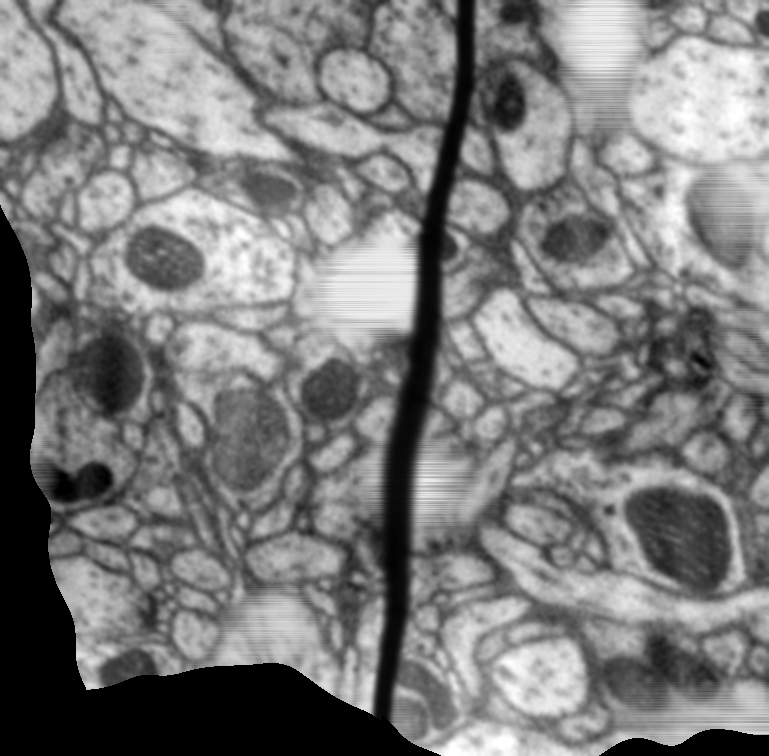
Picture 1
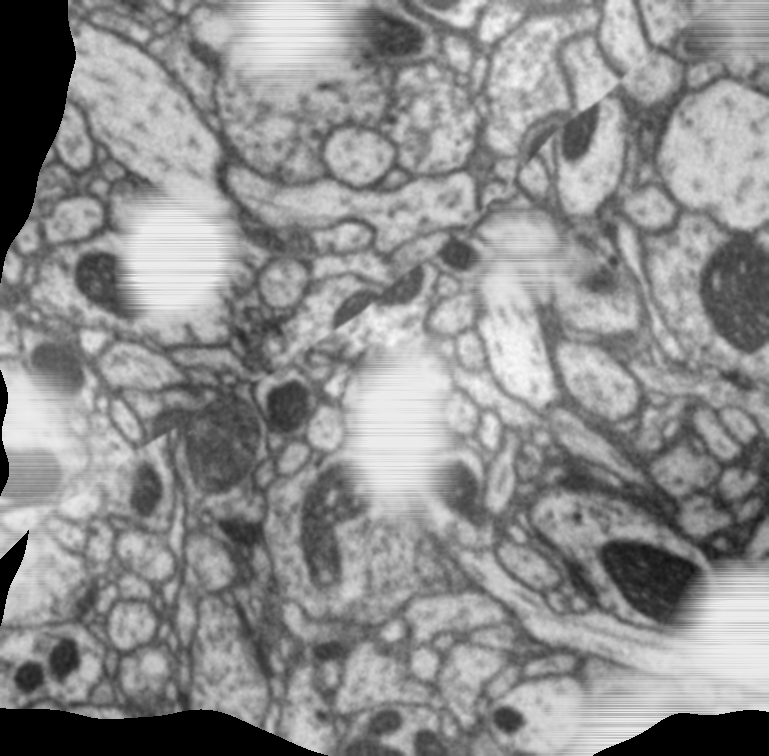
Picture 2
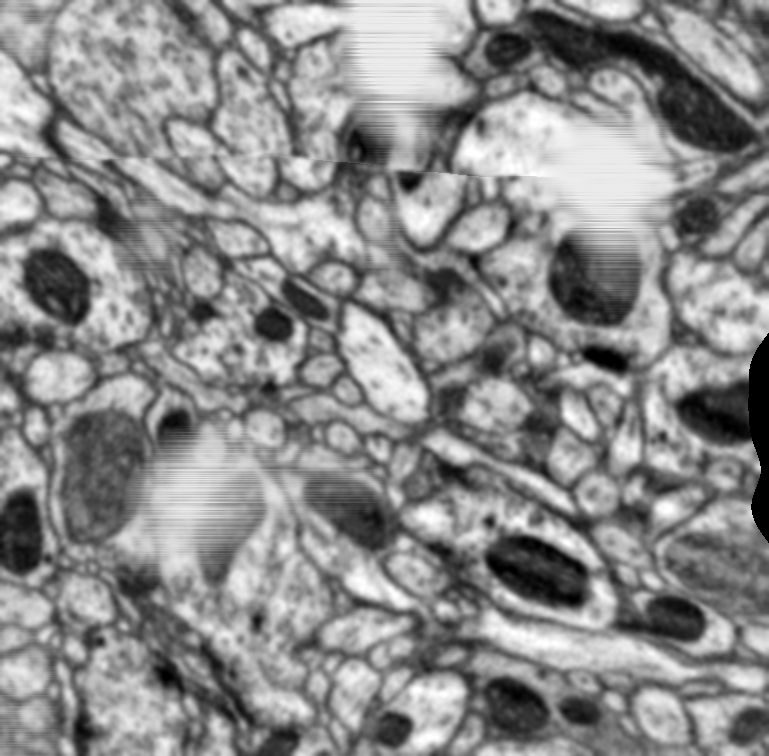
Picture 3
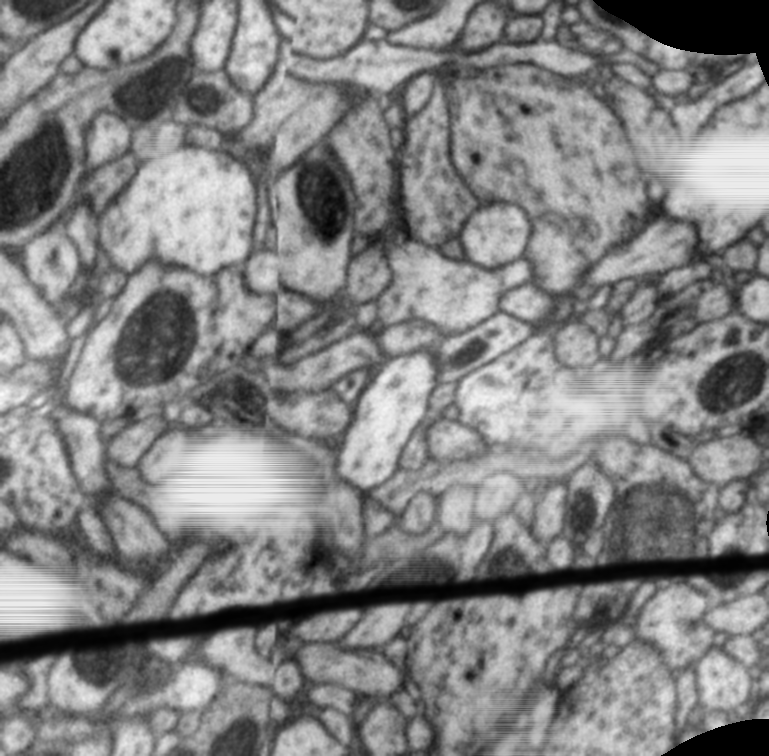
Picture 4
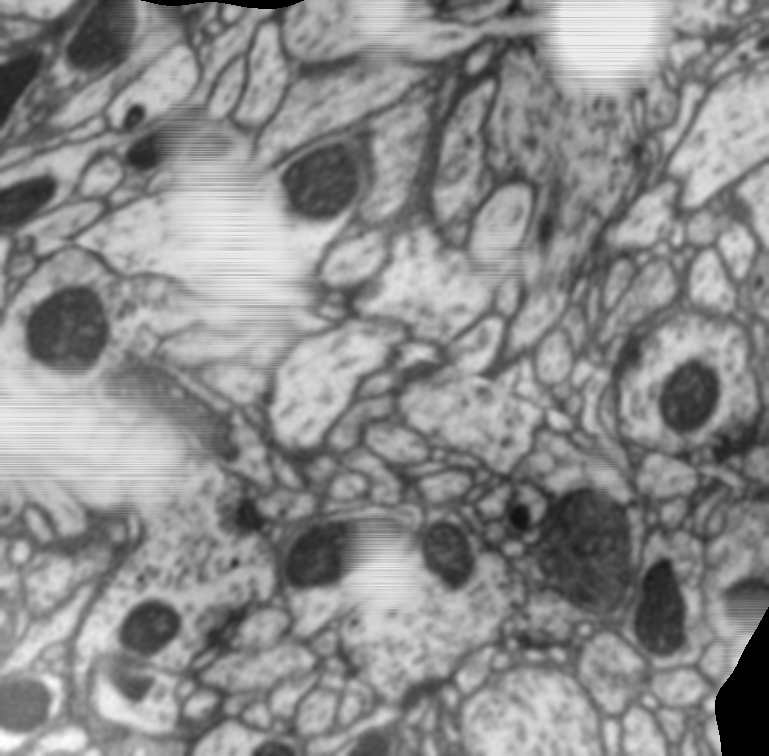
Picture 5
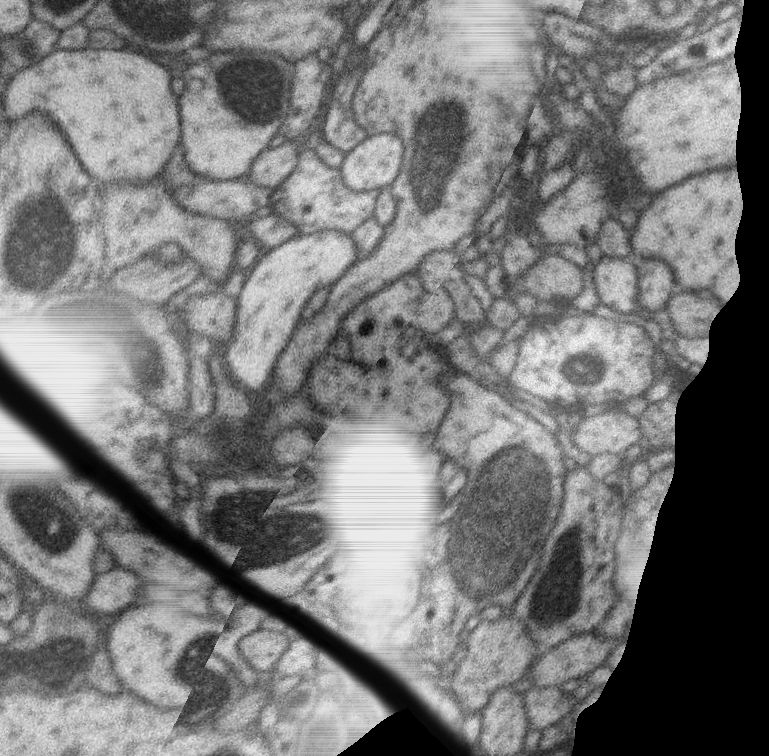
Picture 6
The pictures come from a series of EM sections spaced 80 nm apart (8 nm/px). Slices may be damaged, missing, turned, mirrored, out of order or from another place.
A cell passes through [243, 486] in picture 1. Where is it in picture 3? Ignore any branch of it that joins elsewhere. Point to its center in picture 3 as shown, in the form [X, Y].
[100, 484]

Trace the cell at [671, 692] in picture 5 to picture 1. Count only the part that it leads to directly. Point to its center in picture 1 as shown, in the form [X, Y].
[199, 568]

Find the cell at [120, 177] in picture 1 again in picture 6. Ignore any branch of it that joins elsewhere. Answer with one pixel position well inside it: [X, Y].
[614, 279]

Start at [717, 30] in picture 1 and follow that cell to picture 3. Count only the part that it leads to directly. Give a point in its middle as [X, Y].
[603, 112]

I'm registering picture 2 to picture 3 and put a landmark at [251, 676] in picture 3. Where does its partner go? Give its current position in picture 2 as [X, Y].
[349, 654]

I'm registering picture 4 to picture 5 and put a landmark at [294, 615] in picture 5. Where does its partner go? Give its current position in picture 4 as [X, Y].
[367, 615]

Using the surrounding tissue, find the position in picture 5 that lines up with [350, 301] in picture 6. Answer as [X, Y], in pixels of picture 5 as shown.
[418, 386]

